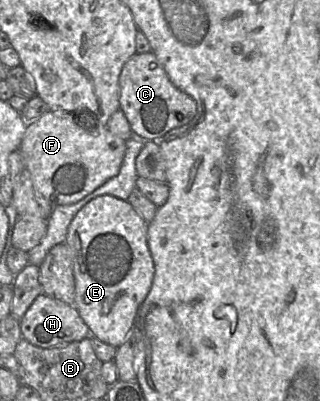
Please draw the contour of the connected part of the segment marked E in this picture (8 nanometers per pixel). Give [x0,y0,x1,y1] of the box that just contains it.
[65,195,154,346]

